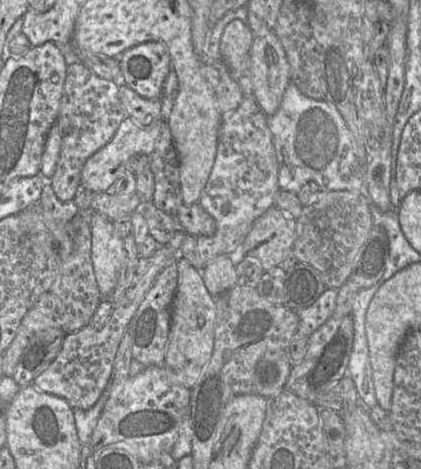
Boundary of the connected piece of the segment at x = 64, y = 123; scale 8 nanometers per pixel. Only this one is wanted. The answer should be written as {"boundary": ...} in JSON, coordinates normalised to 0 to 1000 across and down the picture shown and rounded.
{"boundary":[[[197,136],[159,141],[133,258],[147,290],[145,320],[131,367],[112,386],[140,426],[176,426],[204,341],[266,296],[299,249],[302,241],[285,215],[283,183],[276,175],[235,164]]]}

